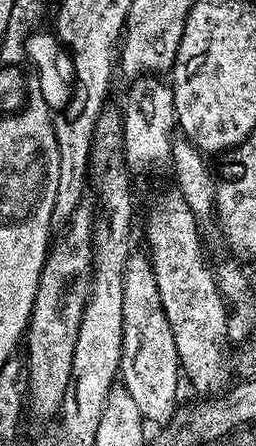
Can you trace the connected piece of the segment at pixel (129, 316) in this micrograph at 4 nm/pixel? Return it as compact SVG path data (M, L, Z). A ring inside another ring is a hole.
M137 252L130 253L127 260L127 272L123 272L123 352L121 353L121 372L119 375L120 385L127 388L127 392L131 392L131 400L135 400L139 412L145 417L146 423L153 424L153 422L161 422L160 424L167 424L173 419L173 411L178 409L179 402L177 402L177 374L179 378L179 371L181 370L181 361L177 355L175 348L175 336L171 332L171 324L167 320L167 316L161 307L159 300L159 284L155 284L155 272L153 271L153 263L144 253L137 254Z

